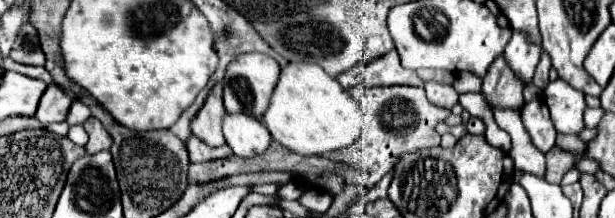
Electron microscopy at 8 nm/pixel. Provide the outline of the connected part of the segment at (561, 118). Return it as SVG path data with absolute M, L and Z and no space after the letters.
M564 80L550 82L542 92L542 102L550 110L554 128L562 134L580 134L584 130L584 94Z

